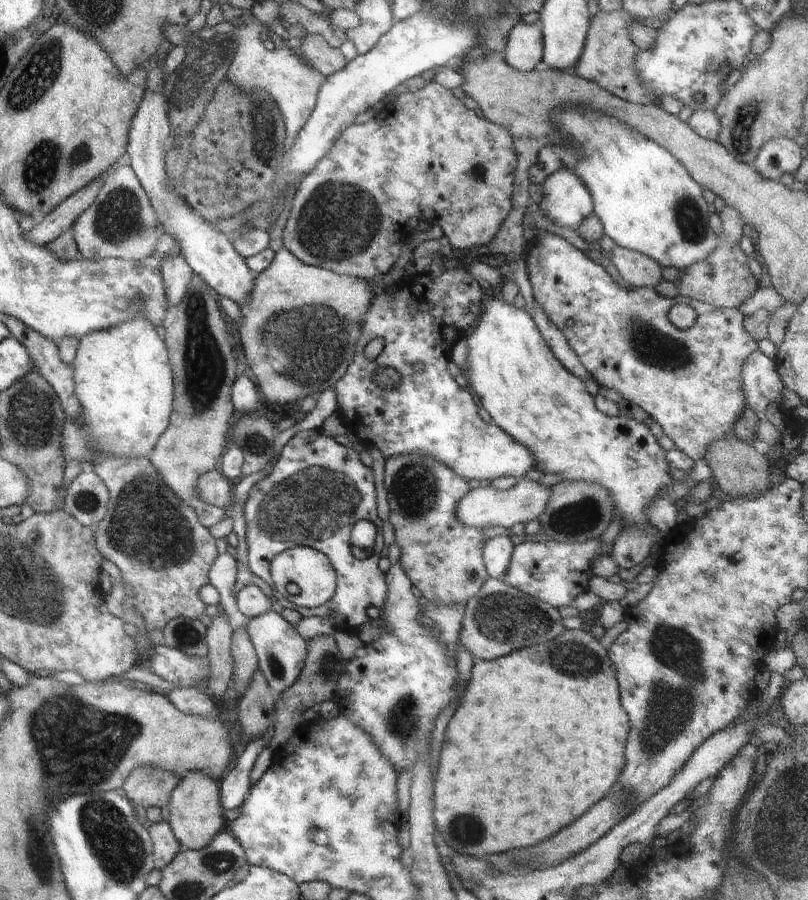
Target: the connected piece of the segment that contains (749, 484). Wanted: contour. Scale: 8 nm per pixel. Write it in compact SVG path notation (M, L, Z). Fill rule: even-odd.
M734 434L711 442L705 454L712 469L715 490L728 500L763 495L770 490L768 479L768 462L766 455L756 451L752 441L740 440Z

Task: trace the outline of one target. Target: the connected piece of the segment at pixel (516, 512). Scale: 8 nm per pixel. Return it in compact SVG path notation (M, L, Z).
M524 477L507 491L500 491L495 487L470 489L462 499L457 502L455 517L464 526L475 529L487 529L492 526L501 526L507 529L517 522L529 522L537 519L551 500L551 487L540 485L538 481L527 480Z

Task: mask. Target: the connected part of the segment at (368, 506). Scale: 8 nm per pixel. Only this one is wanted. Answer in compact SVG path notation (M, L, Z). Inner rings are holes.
M311 429L298 431L282 448L274 468L267 477L258 481L248 493L244 506L244 520L246 522L246 536L248 544L248 566L252 574L272 585L269 571L272 559L286 549L302 545L312 547L323 552L332 563L337 574L337 587L330 600L314 609L297 607L295 610L306 617L324 617L333 619L335 630L358 631L374 615L386 616L387 580L385 574L378 569L378 561L382 558L380 553L384 548L382 537L383 521L376 511L376 489L372 469L360 461L359 453L334 440L322 430ZM359 520L369 520L376 527L377 537L373 546L372 555L364 560L357 560L352 556L350 530Z

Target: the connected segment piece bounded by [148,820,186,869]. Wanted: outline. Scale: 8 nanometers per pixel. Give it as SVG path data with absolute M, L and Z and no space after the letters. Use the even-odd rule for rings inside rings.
M168 821L150 823L148 830L151 830L152 842L155 842L155 865L157 869L166 868L179 852L186 849L174 836Z

